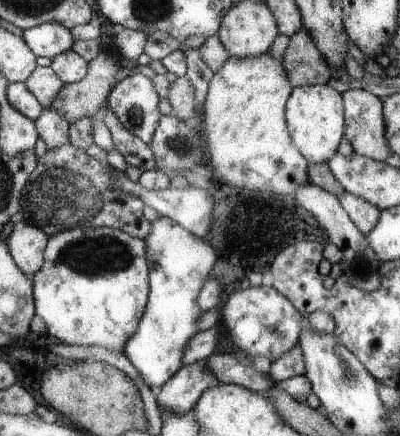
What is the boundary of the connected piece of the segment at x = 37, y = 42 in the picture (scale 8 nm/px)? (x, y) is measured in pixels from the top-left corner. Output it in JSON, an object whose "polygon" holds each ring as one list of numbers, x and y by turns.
{"polygon":[[42,23,26,29,23,39,37,57,46,56,50,60,69,51,77,41,65,26,58,23]]}

